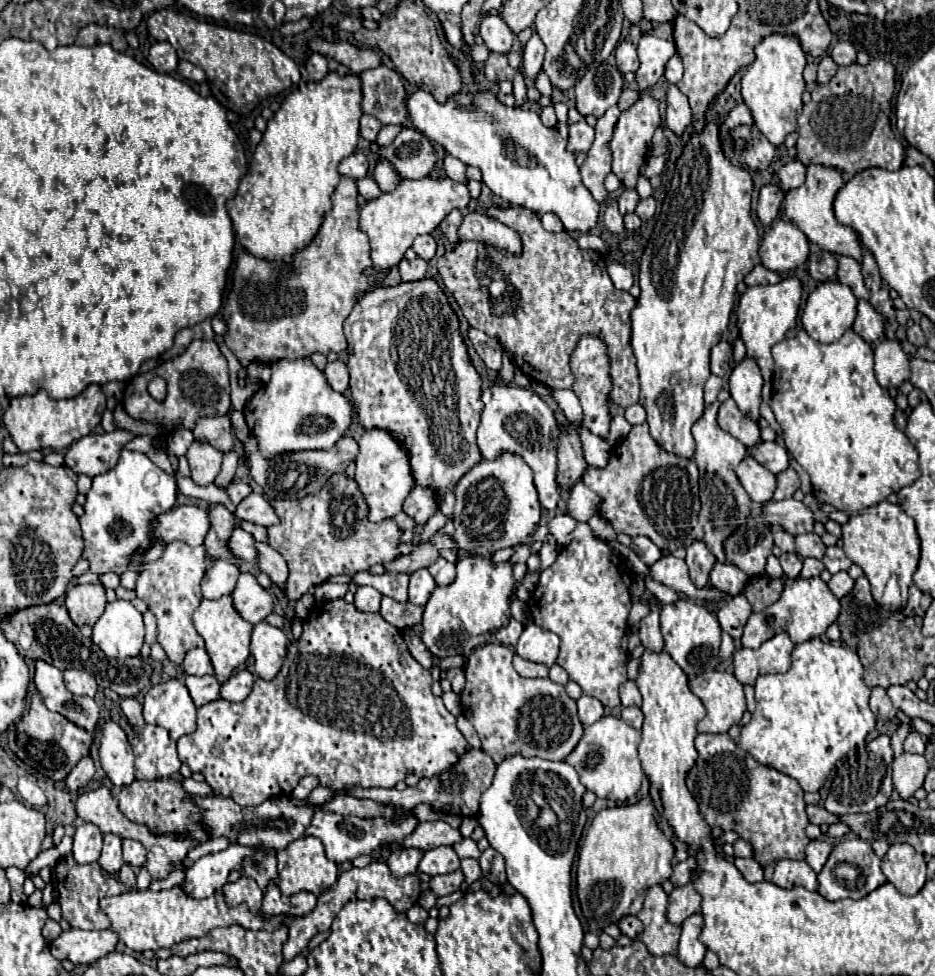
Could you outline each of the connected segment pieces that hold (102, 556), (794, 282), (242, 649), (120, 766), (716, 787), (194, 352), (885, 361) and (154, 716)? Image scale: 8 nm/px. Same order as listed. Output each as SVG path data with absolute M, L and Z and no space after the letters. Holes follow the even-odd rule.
M122 450L118 466L108 470L106 474L100 474L94 478L90 492L86 494L84 504L84 516L80 516L82 536L84 536L84 558L90 560L90 572L104 574L108 570L114 570L116 574L122 574L124 570L138 568L146 550L152 546L152 538L148 538L150 532L150 520L162 512L172 510L176 504L176 480L174 476L160 470L146 454L134 452L134 450Z
M788 276L778 284L768 286L752 286L748 288L738 302L738 328L740 336L746 344L746 354L758 360L758 366L762 370L762 376L766 382L772 378L774 360L772 360L772 346L784 340L788 328L796 326L798 320L798 308L802 298L802 284L796 276Z
M222 596L218 600L208 600L202 598L200 606L196 608L194 616L194 626L198 630L198 634L204 638L206 642L206 650L210 654L212 666L214 666L214 674L220 682L226 682L230 678L230 674L248 660L250 656L250 632L252 632L252 624L246 622L234 608L232 604L232 596Z
M114 720L98 724L96 748L100 764L114 786L128 786L134 782L134 754L124 730Z
M698 734L698 736L696 736L696 750L698 750L698 760L696 760L694 768L692 768L692 770L688 772L688 776L686 776L686 786L688 786L688 790L692 792L694 800L698 802L700 816L704 816L704 820L706 820L712 828L718 826L718 828L722 828L722 830L734 830L734 832L738 832L738 836L740 836L744 842L748 842L748 844L752 846L752 850L754 850L754 860L756 860L762 868L768 868L768 866L772 866L772 864L776 864L776 862L780 862L780 860L786 860L786 858L788 858L788 860L802 860L802 858L804 858L804 850L806 850L810 838L806 836L808 816L806 816L804 790L800 788L800 784L798 784L796 780L792 780L790 776L786 776L786 774L782 774L782 772L778 772L778 770L774 770L774 768L770 768L770 766L764 766L764 764L756 762L756 760L754 760L748 752L744 752L728 734Z
M192 340L184 354L176 356L174 360L162 362L158 368L154 368L150 372L134 376L132 382L124 388L122 406L128 412L128 416L132 416L136 420L162 422L170 432L176 428L194 428L198 418L226 414L230 410L228 362L226 362L224 354L218 350L216 342ZM154 376L164 378L168 384L168 394L166 394L164 402L154 402L154 398L146 390L146 384Z
M882 340L874 348L874 370L882 388L898 388L910 378L910 356L898 340Z
M176 678L152 686L144 696L144 720L166 728L170 738L192 734L196 730L196 706L188 688Z

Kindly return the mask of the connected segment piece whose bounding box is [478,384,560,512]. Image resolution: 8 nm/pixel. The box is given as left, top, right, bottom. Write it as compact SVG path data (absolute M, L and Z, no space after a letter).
M496 384L482 392L482 416L478 428L478 448L484 458L496 458L502 450L516 452L534 470L534 486L538 490L540 506L554 512L560 500L556 486L556 420L550 406L532 390L516 384Z

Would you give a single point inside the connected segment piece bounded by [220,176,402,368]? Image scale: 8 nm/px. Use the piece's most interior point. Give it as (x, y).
(274, 310)

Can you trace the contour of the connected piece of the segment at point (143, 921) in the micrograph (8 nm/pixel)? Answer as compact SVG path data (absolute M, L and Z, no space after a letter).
M174 886L170 890L158 890L158 892L130 890L122 896L112 896L102 900L100 908L108 914L112 930L118 932L120 940L134 952L144 952L144 950L156 952L160 948L172 948L172 944L190 938L202 938L212 928L220 928L220 926L238 924L246 930L264 930L264 928L280 928L282 924L286 924L288 918L292 918L292 916L256 916L250 912L246 904L230 906L222 894L196 900L188 896L182 886Z

